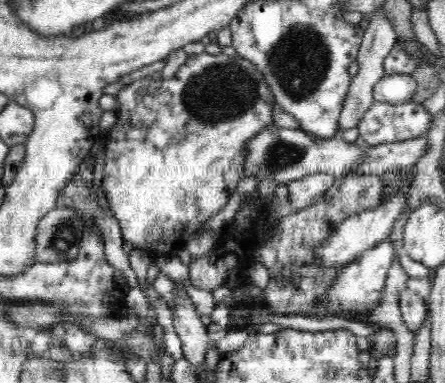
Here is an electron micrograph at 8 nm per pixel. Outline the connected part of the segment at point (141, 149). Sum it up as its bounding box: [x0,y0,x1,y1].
[101,51,276,258]

